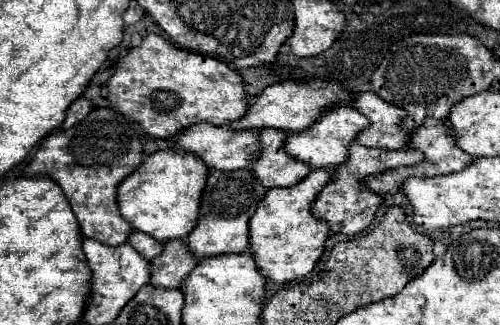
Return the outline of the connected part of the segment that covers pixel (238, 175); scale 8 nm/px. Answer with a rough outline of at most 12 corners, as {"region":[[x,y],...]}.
{"region":[[249,168],[211,170],[187,236],[199,258],[249,248],[267,188]]}

